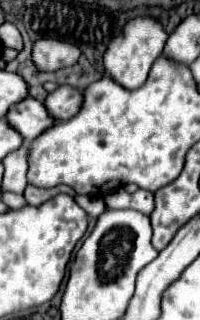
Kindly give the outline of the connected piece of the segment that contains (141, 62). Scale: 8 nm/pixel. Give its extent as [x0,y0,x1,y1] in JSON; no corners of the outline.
[103,17,167,89]

